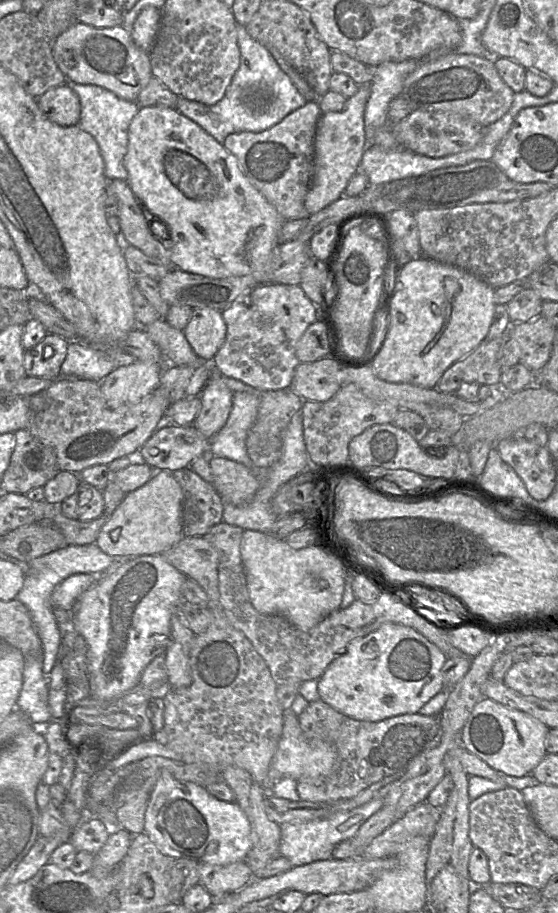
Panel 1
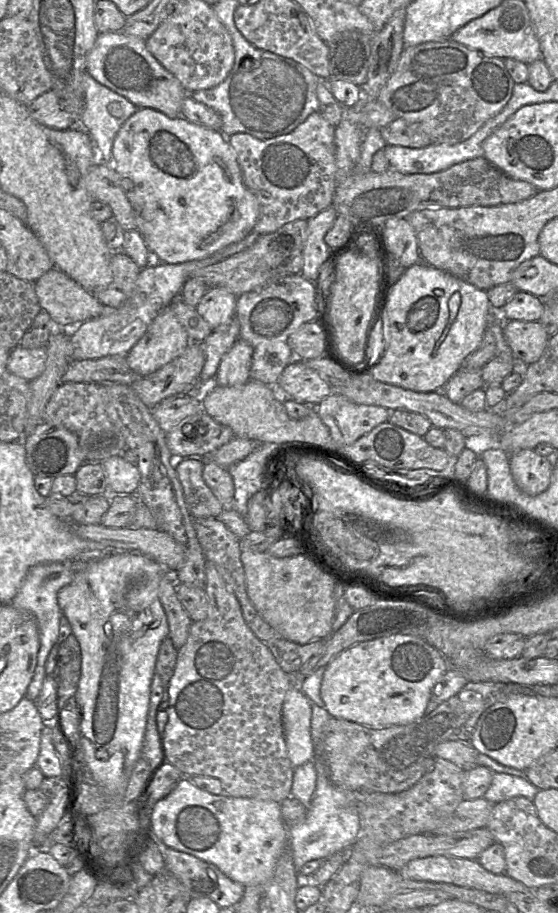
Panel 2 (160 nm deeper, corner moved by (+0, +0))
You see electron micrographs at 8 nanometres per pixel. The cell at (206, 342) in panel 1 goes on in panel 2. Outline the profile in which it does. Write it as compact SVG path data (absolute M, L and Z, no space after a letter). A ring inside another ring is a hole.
M210 287L197 305L197 312L214 331L234 318L237 298L224 288Z

